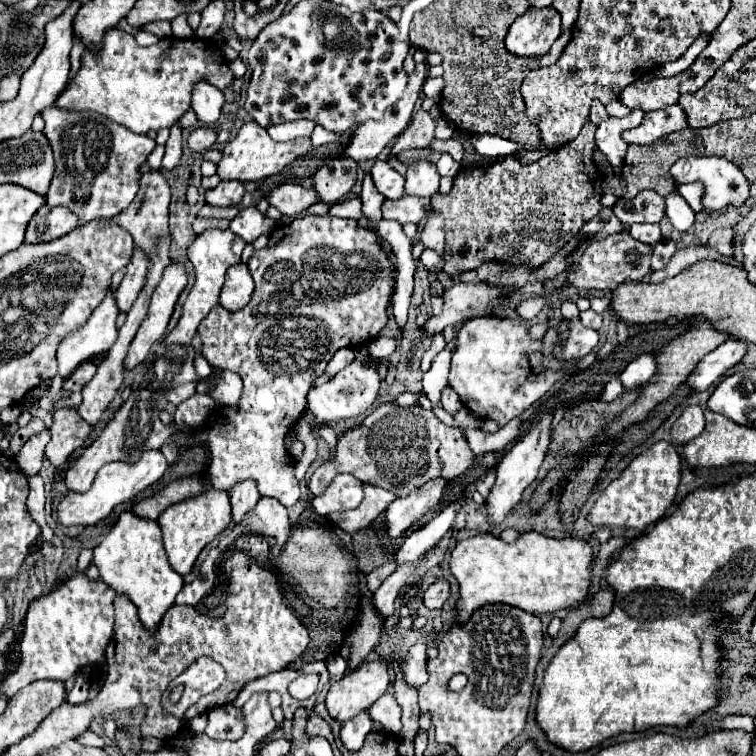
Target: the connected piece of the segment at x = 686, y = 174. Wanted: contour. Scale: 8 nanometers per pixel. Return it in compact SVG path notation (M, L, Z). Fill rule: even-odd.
M687 156L687 158L679 158L673 166L671 166L671 176L675 178L677 184L687 184L687 182L703 182L705 184L705 196L703 196L703 206L707 212L715 212L721 208L741 208L747 198L749 198L749 180L745 178L745 174L727 158L719 158L719 156Z

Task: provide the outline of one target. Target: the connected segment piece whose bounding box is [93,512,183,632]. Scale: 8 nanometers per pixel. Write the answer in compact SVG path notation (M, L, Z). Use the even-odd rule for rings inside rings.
M123 512L105 540L93 548L93 564L109 588L135 602L139 620L149 632L157 630L165 612L175 604L175 594L183 588L181 574L171 568L161 546L159 524L155 520L141 520L131 512Z

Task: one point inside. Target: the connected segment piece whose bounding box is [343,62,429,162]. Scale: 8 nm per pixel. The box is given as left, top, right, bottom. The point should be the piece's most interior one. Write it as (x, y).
(370, 138)

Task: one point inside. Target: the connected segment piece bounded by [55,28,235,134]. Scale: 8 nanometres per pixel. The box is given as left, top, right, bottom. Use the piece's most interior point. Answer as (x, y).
(145, 88)

